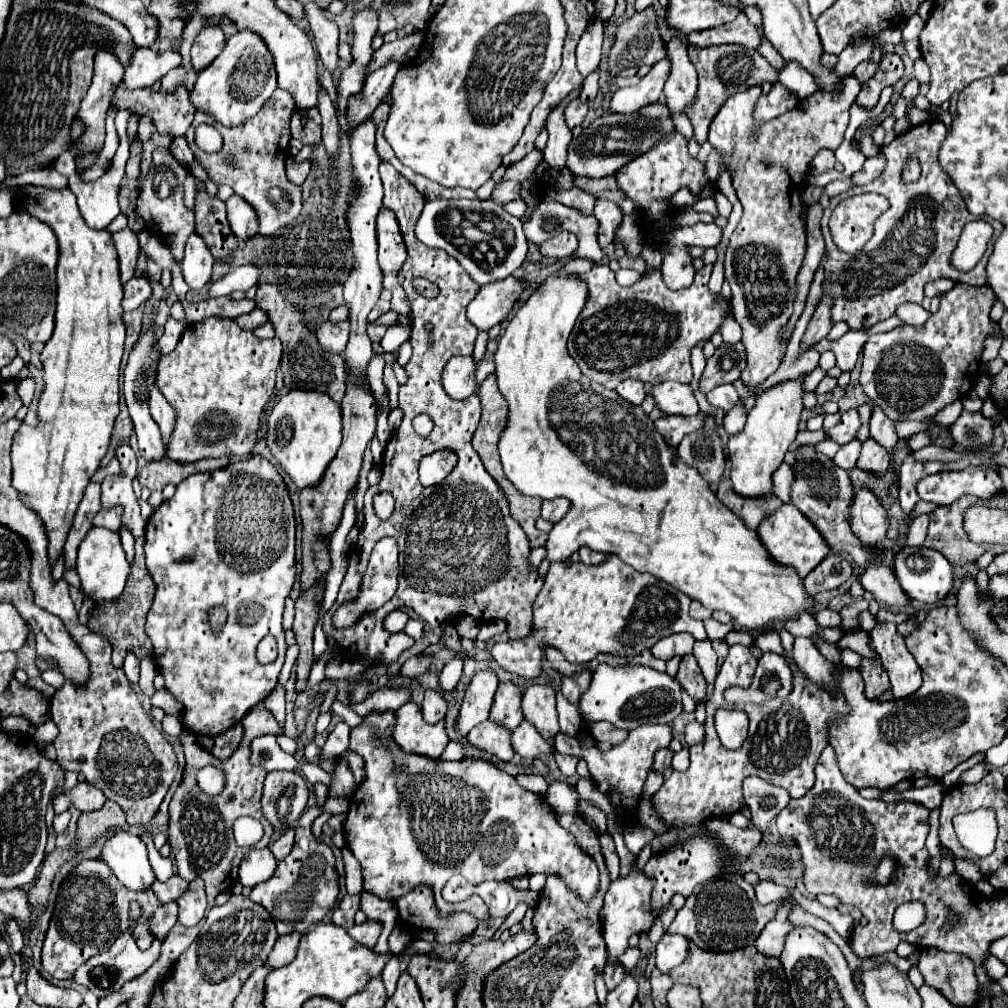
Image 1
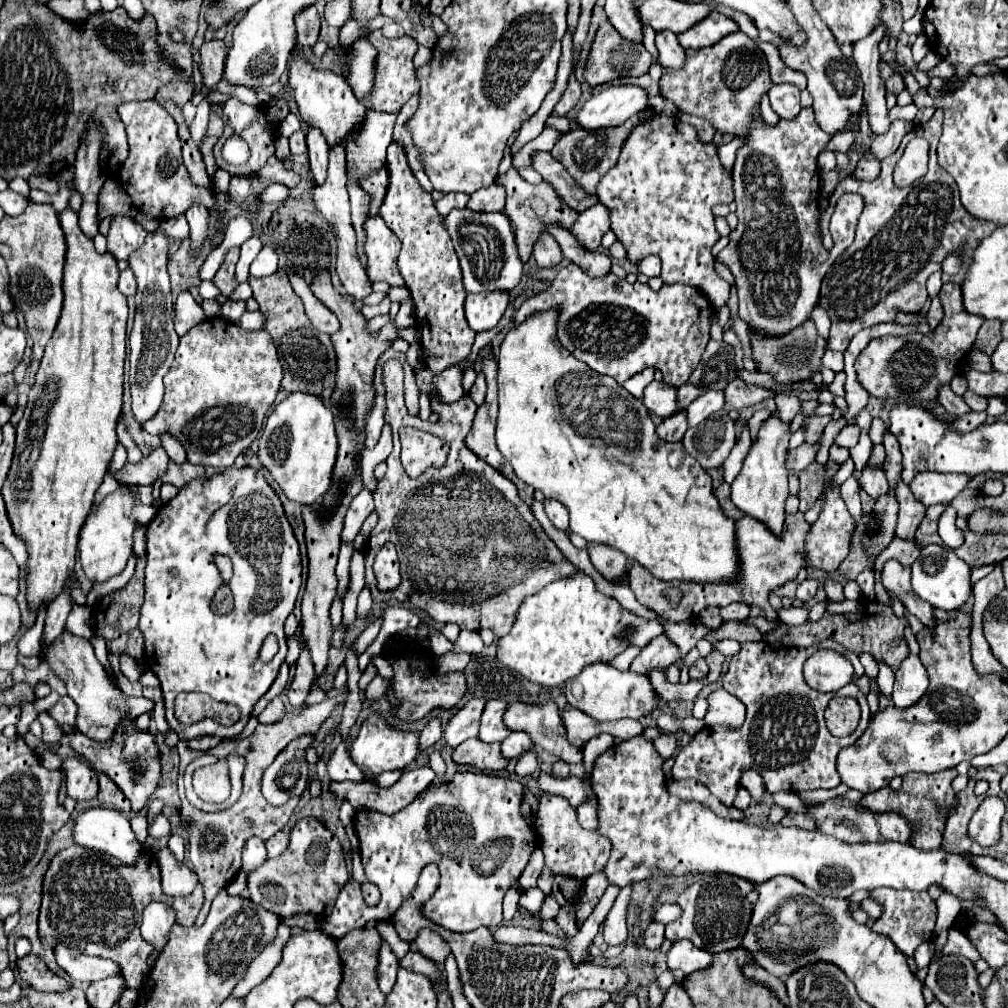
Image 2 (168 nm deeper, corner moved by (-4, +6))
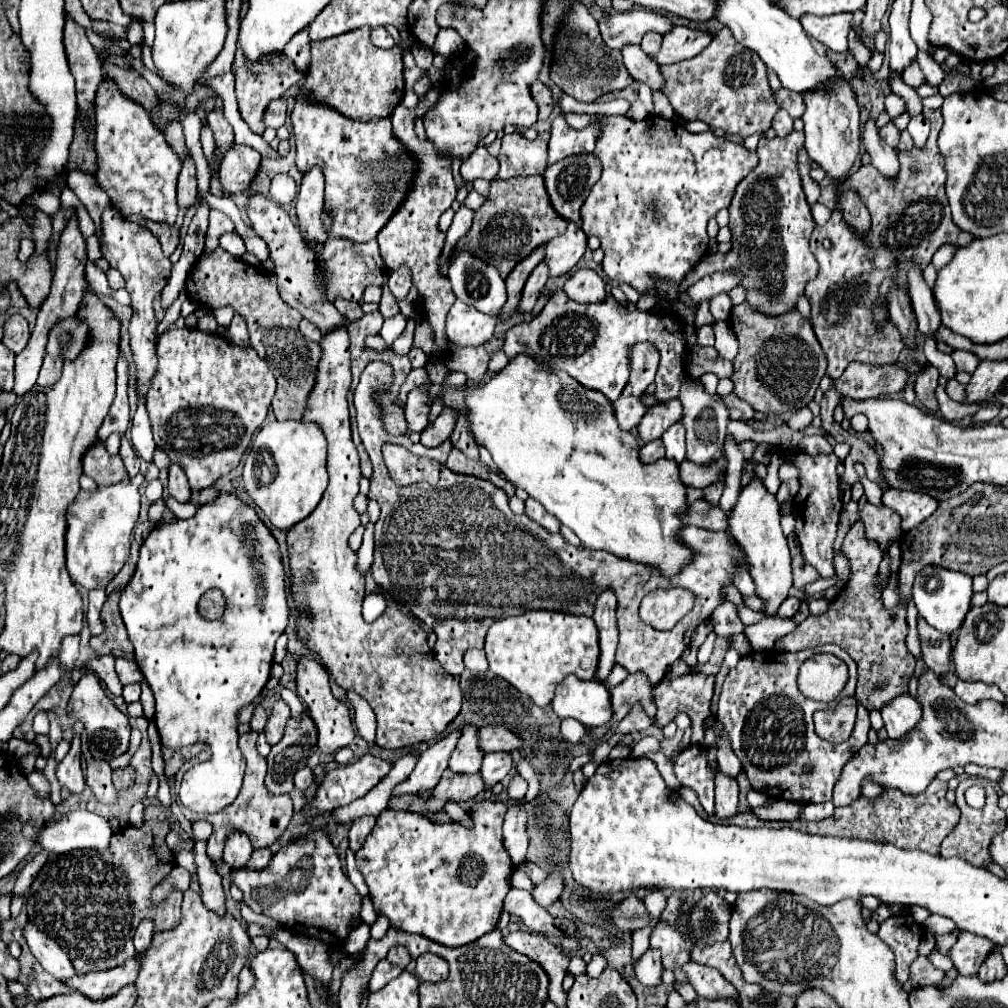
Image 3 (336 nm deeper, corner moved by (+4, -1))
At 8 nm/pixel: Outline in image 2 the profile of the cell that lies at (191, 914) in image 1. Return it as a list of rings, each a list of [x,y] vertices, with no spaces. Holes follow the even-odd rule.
[[[69,846],[59,850],[45,876],[43,894],[39,908],[39,938],[43,946],[53,948],[63,942],[83,954],[115,960],[129,988],[139,990],[149,974],[149,956],[153,952],[139,934],[139,920],[147,904],[165,902],[176,914],[176,923],[193,926],[203,904],[203,888],[197,886],[191,894],[184,897],[169,898],[161,892],[159,864],[155,864],[155,852],[143,848],[145,854],[135,860],[133,866],[119,864],[113,856],[87,850],[83,846]]]

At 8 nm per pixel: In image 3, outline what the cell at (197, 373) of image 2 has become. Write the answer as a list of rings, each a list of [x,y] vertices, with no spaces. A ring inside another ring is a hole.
[[[173,327],[159,337],[157,351],[159,367],[155,383],[147,393],[147,413],[153,427],[153,439],[173,463],[183,467],[191,489],[205,489],[239,465],[243,453],[251,445],[253,433],[267,417],[275,395],[275,377],[253,347],[233,345],[221,333],[203,333],[193,327]]]

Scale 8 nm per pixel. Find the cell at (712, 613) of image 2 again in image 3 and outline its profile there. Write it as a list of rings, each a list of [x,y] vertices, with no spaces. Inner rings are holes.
[[[711,631],[709,635],[707,635],[707,639],[705,639],[704,643],[700,646],[697,653],[698,665],[703,665],[709,661],[709,658],[712,654],[714,643],[715,643],[715,633]]]

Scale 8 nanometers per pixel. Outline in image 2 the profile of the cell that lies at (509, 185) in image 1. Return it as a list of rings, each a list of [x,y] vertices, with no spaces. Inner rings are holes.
[[[509,168],[505,174],[497,176],[495,184],[503,186],[505,192],[507,192],[505,214],[513,222],[515,236],[517,236],[517,242],[519,242],[519,258],[523,260],[523,264],[527,264],[527,260],[531,258],[535,240],[537,240],[537,236],[541,236],[547,230],[547,226],[559,224],[561,228],[571,228],[571,224],[577,220],[577,212],[567,208],[565,202],[561,202],[561,198],[555,194],[555,190],[547,182],[541,182],[541,184],[533,186],[533,184],[525,182],[515,168]]]

